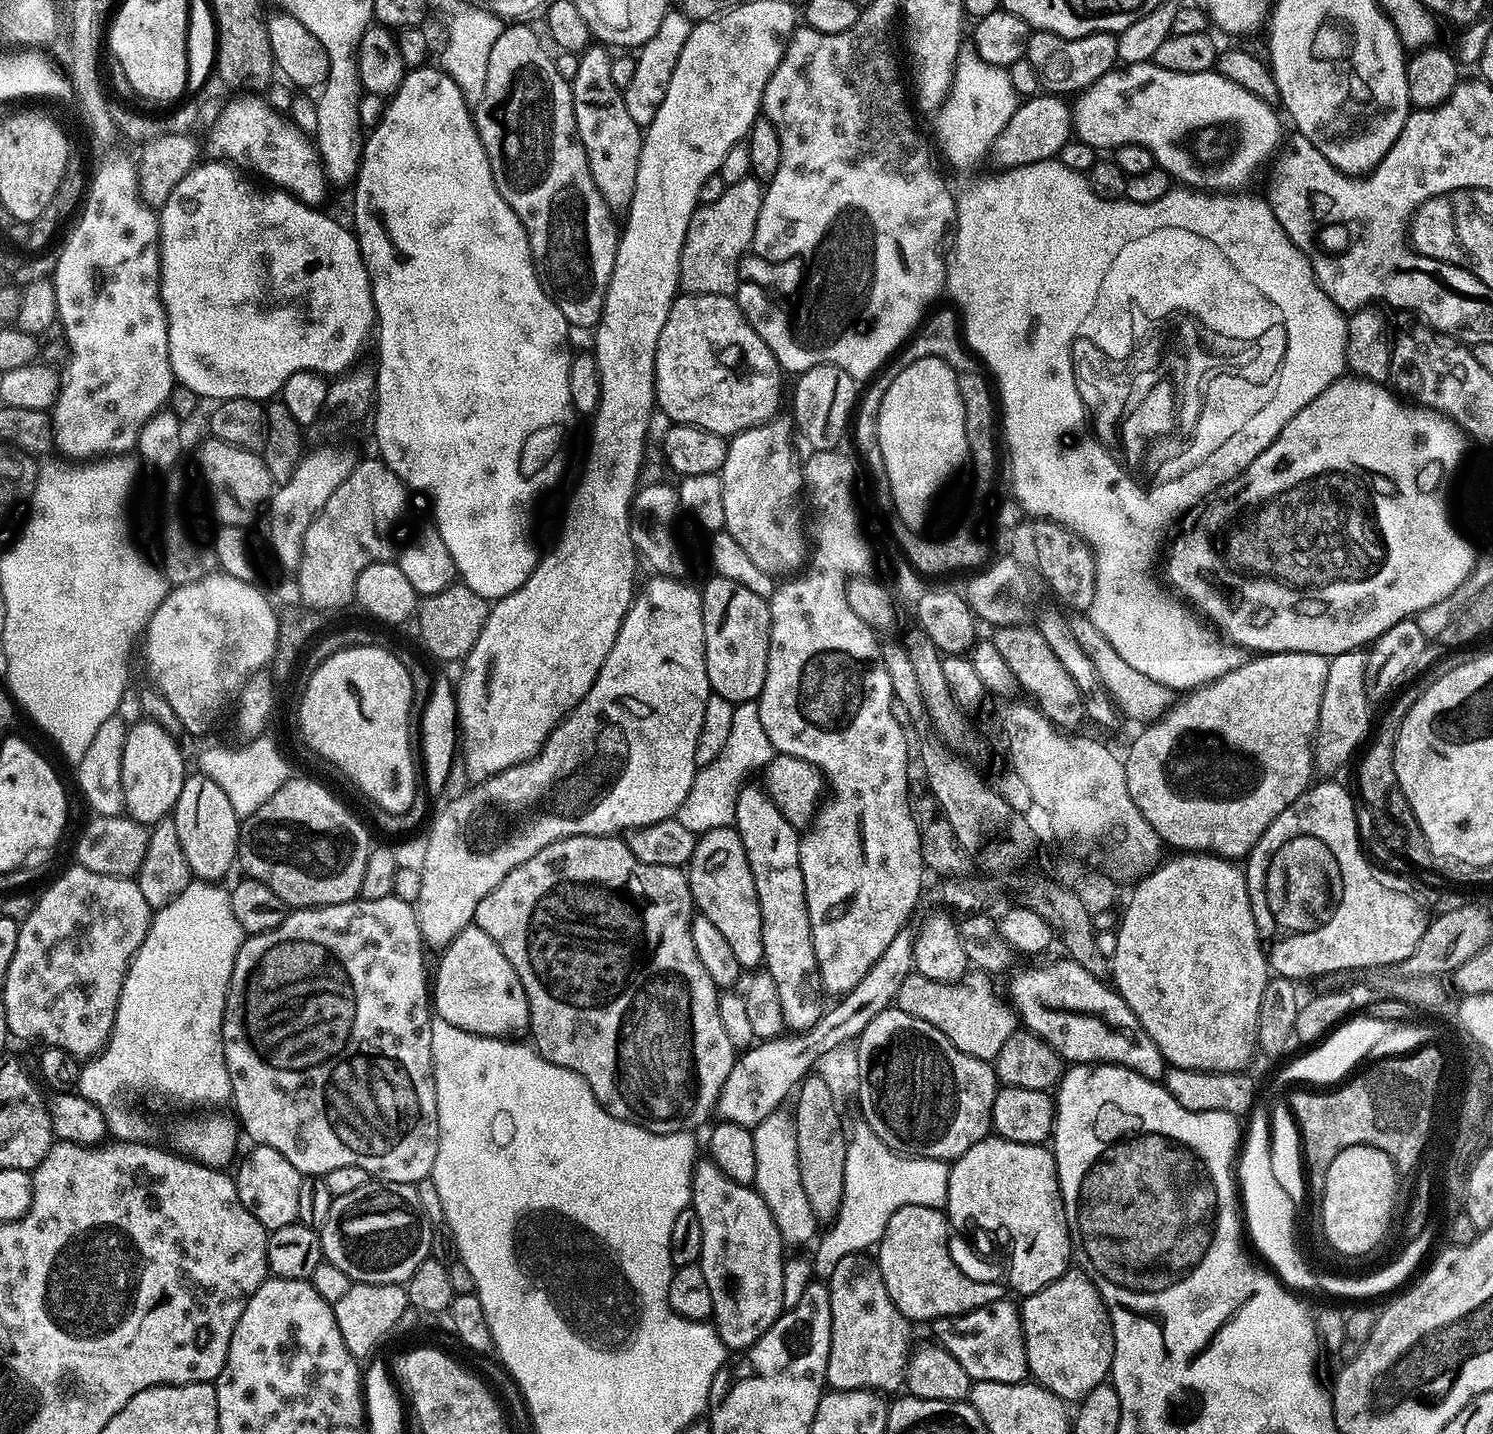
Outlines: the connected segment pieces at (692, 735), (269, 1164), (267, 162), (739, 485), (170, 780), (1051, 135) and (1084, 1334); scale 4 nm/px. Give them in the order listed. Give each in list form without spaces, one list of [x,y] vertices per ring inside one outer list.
[[[652,578],[652,581],[645,586],[644,589],[639,589],[638,595],[633,599],[631,608],[628,609],[628,613],[624,616],[622,626],[618,630],[618,638],[614,642],[614,646],[610,650],[610,654],[606,654],[606,662],[602,662],[602,670],[598,670],[598,678],[594,682],[594,686],[590,686],[590,690],[586,694],[586,698],[582,698],[582,702],[578,702],[578,706],[573,712],[568,713],[567,716],[561,720],[558,727],[548,735],[548,740],[540,748],[539,752],[532,757],[531,760],[527,760],[525,764],[515,764],[513,768],[508,768],[505,772],[500,772],[497,776],[491,776],[488,780],[481,780],[473,783],[471,787],[465,791],[462,796],[451,797],[447,801],[448,805],[437,814],[432,820],[432,829],[426,833],[426,839],[428,845],[426,846],[426,862],[420,867],[422,876],[422,892],[418,895],[416,903],[414,905],[416,909],[416,917],[418,918],[418,926],[420,927],[420,936],[423,938],[425,945],[429,949],[437,948],[437,950],[443,950],[447,948],[448,943],[454,939],[454,937],[462,931],[463,928],[469,927],[475,921],[476,911],[478,910],[478,902],[482,902],[482,898],[486,898],[486,894],[490,894],[490,890],[494,890],[494,886],[498,886],[498,882],[502,882],[502,878],[506,878],[506,874],[510,874],[510,870],[514,870],[522,862],[526,862],[530,858],[534,858],[534,854],[538,854],[538,850],[542,850],[546,846],[550,846],[554,842],[558,842],[562,838],[570,838],[571,836],[611,836],[613,834],[623,833],[629,828],[641,828],[642,826],[650,826],[654,822],[662,822],[663,820],[673,819],[676,815],[676,811],[682,806],[683,802],[687,798],[687,794],[690,793],[691,784],[695,780],[696,771],[698,767],[694,760],[694,750],[698,746],[699,734],[702,733],[703,719],[706,716],[706,708],[708,697],[710,695],[710,689],[708,686],[708,675],[706,674],[706,662],[704,661],[704,602],[699,591],[696,592],[692,588],[687,588],[684,585],[685,581],[680,578]]]
[[[265,1144],[249,1147],[248,1157],[240,1164],[240,1169],[234,1172],[238,1198],[242,1198],[242,1206],[262,1222],[262,1226],[269,1230],[290,1226],[297,1223],[298,1214],[298,1186],[302,1173],[278,1150]]]
[[[233,95],[206,132],[206,138],[208,141],[202,144],[202,148],[212,155],[209,157],[213,161],[227,162],[241,169],[249,168],[244,170],[265,176],[272,183],[269,185],[288,192],[302,203],[323,205],[330,181],[324,174],[324,164],[320,161],[315,143],[309,133],[293,124],[285,113],[271,108],[263,95]]]
[[[777,415],[766,424],[731,437],[726,462],[718,473],[725,507],[723,531],[729,532],[734,542],[746,550],[747,557],[774,578],[779,577],[779,572],[795,573],[806,560],[804,524],[800,521],[800,492],[802,496],[806,485],[801,461],[796,461],[792,445],[794,424],[785,416]]]
[[[143,719],[128,729],[122,754],[124,812],[140,824],[151,826],[165,819],[175,808],[178,794],[182,794],[186,769],[184,756],[176,743],[177,737],[162,730],[153,720]]]
[[[1037,94],[1027,97],[1017,107],[1015,114],[1010,118],[1010,122],[1006,122],[1002,134],[998,134],[998,138],[992,141],[990,159],[992,158],[993,162],[1000,168],[1015,170],[1027,164],[1059,157],[1062,146],[1070,139],[1074,132],[1071,107],[1067,103],[1064,105],[1060,100],[1063,99],[1056,94]]]
[[[1069,1267],[1057,1280],[1050,1282],[1042,1290],[1023,1297],[1019,1305],[1020,1321],[1024,1331],[1024,1345],[1028,1359],[1028,1371],[1035,1383],[1060,1397],[1065,1402],[1079,1402],[1084,1399],[1094,1386],[1105,1383],[1112,1371],[1114,1358],[1114,1334],[1112,1319],[1108,1317],[1108,1308],[1104,1304],[1100,1291],[1094,1286],[1092,1279],[1081,1272],[1079,1267]]]

